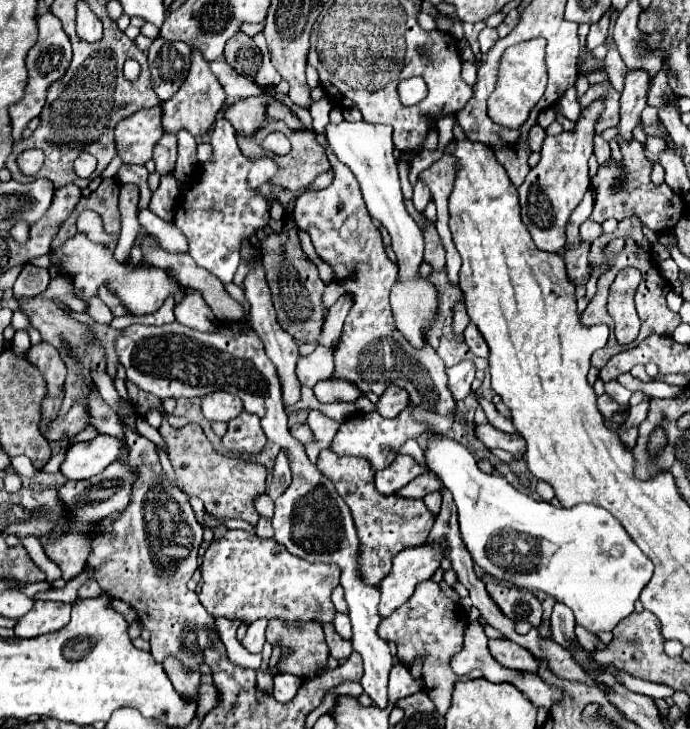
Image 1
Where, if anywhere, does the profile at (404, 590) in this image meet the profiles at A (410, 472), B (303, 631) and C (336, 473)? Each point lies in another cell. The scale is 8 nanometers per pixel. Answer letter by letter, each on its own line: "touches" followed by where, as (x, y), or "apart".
A: apart
B: apart
C: touches (397, 554)

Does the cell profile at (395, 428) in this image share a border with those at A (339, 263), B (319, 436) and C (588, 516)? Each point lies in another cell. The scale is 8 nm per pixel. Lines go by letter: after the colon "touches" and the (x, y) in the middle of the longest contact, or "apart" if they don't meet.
A: touches (433, 410)
B: touches (334, 436)
C: touches (435, 431)

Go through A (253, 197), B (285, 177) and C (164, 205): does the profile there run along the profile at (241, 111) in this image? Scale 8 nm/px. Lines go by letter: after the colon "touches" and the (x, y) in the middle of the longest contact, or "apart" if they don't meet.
A: touches (231, 125)
B: touches (253, 134)
C: apart

